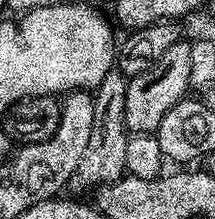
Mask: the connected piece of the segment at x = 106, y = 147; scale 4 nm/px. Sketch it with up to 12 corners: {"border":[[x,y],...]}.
{"border":[[113,68],[94,90],[94,128],[67,188],[125,176],[126,91]]}

